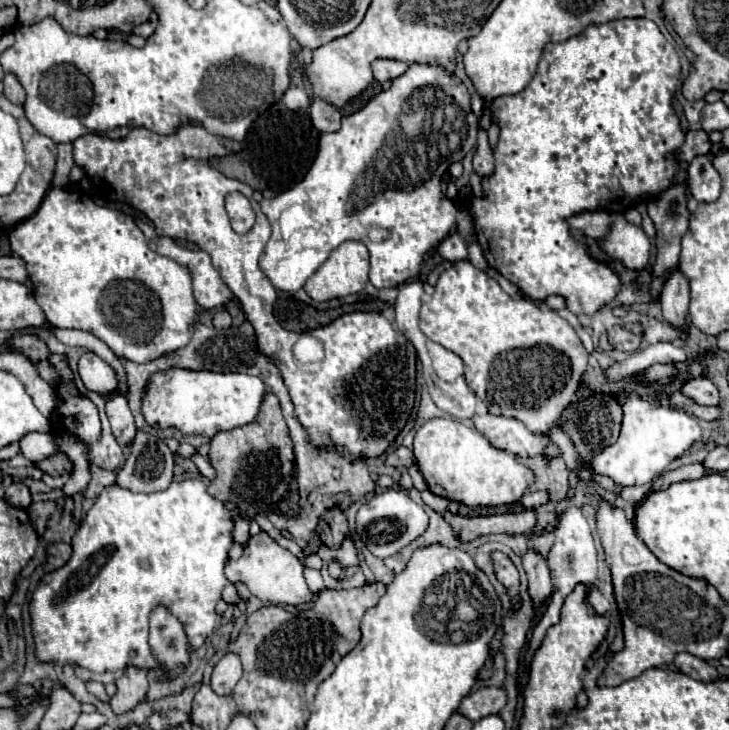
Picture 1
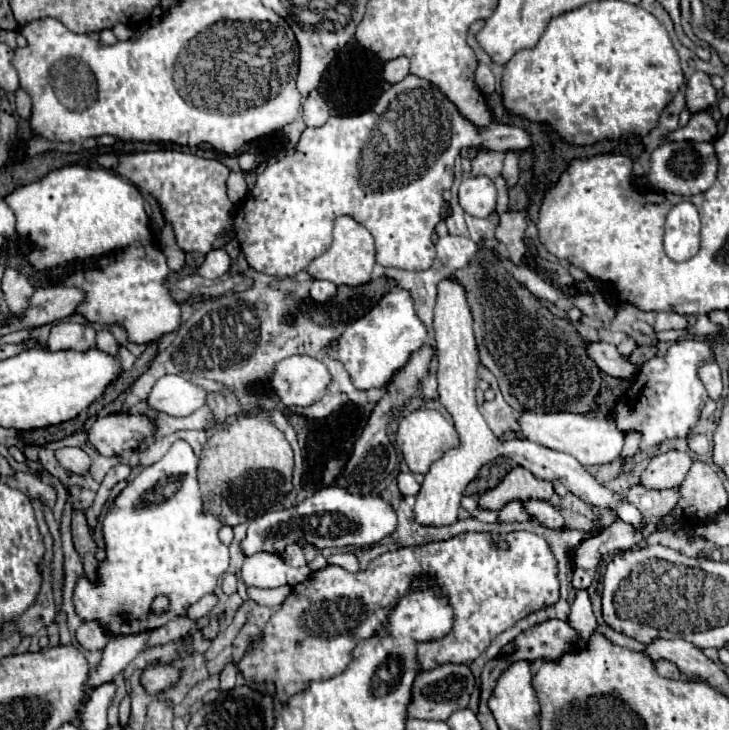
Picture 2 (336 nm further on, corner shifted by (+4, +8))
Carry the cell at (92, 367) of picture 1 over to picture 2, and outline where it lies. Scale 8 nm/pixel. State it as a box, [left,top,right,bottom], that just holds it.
[46,322,96,350]

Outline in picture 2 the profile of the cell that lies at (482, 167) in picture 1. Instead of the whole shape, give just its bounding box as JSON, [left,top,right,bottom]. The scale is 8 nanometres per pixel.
[458,176,496,218]

